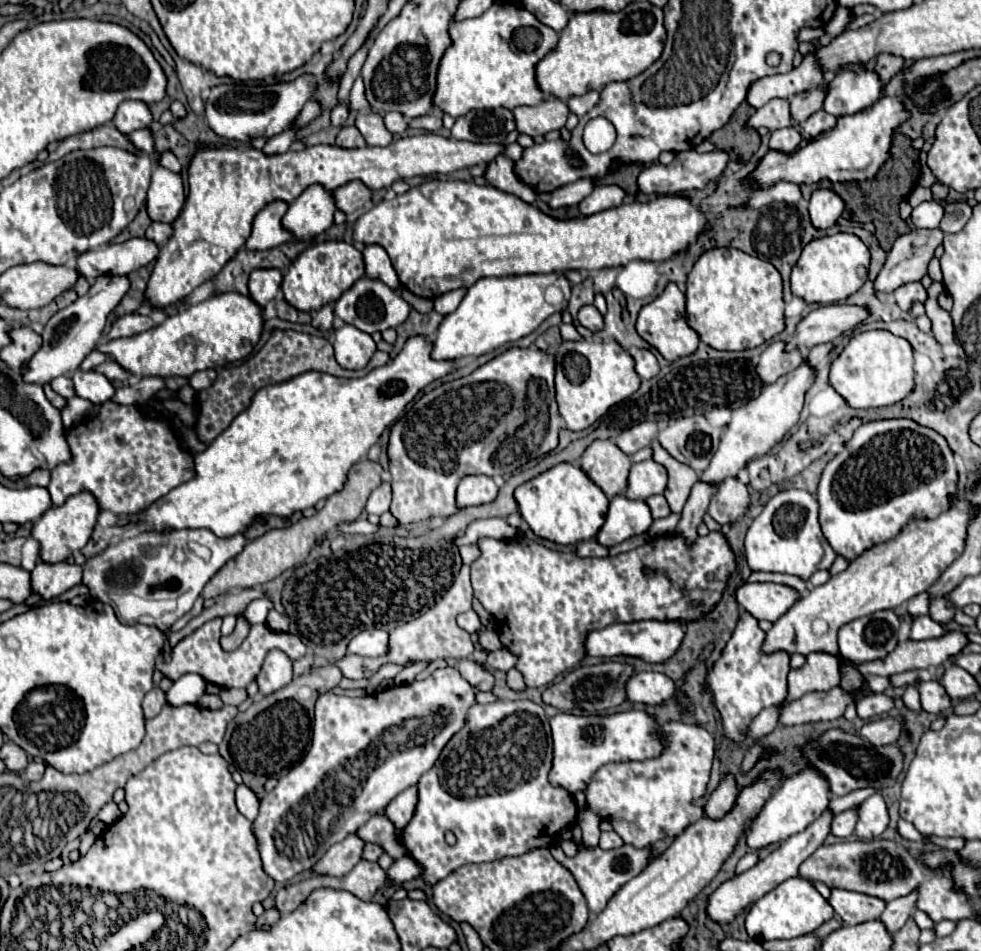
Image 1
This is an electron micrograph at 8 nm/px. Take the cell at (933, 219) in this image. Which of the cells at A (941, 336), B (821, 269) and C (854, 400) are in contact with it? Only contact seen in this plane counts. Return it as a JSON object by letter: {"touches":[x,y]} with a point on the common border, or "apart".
{"A":"apart","B":"apart","C":"apart"}

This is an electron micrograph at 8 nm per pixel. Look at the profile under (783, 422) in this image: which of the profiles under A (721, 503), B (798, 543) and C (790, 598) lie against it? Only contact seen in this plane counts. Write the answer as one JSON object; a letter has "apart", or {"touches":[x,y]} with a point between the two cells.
{"A":{"touches":[724,480]},"B":"apart","C":"apart"}

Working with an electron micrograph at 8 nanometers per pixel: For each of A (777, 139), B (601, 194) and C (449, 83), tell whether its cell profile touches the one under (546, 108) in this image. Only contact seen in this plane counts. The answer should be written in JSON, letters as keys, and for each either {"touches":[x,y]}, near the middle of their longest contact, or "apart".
{"A":"apart","B":"apart","C":{"touches":[529,105]}}

